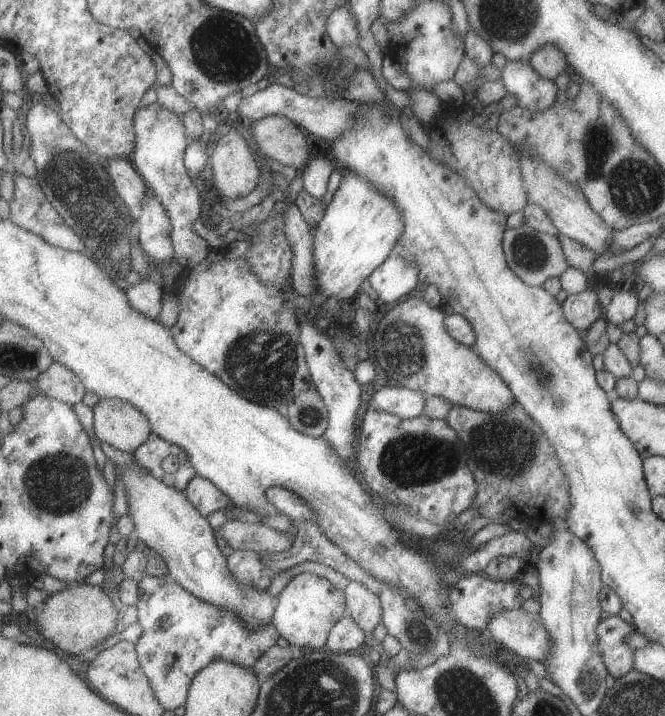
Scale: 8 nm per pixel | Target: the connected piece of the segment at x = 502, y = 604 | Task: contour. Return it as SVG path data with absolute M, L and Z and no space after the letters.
M483 572L473 573L469 578L455 580L450 596L452 609L460 623L470 629L483 631L492 616L498 615L501 611L510 611L521 606L524 598L521 596L519 586L521 584L517 580L498 581Z

